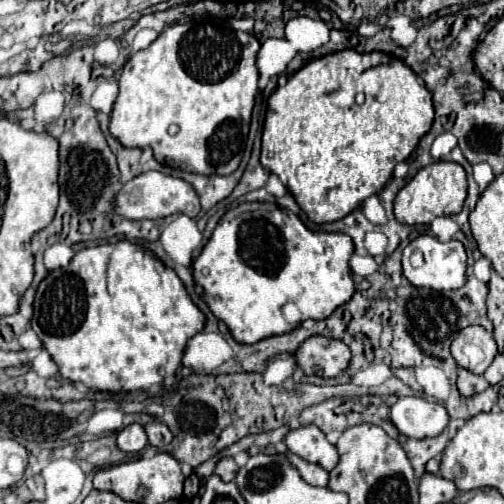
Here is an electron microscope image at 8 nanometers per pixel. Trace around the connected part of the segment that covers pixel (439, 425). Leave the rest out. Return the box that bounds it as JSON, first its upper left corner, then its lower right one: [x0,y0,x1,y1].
[389,397,447,439]

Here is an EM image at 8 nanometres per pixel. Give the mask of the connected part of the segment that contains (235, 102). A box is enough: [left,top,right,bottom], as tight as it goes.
[111,17,259,175]

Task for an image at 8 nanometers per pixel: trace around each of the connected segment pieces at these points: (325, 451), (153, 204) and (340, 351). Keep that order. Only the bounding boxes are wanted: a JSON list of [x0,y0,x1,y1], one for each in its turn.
[[285,425,339,471],[111,171,201,221],[295,337,351,377]]

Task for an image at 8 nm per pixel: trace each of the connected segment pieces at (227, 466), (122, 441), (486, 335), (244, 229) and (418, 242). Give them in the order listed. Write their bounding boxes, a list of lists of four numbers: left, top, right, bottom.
[[215,457,239,481],[117,423,147,453],[451,325,497,375],[191,201,355,343],[403,235,467,291]]

